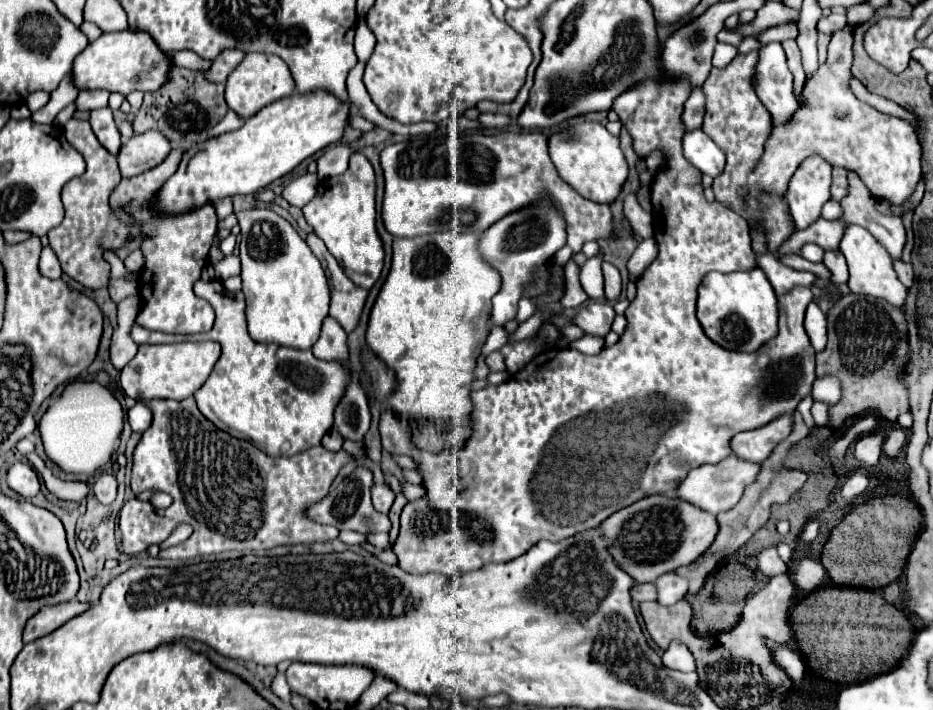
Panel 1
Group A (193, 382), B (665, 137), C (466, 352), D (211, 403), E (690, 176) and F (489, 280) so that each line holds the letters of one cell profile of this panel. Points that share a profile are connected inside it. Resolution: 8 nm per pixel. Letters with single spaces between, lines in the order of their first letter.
A
B E
C F
D

